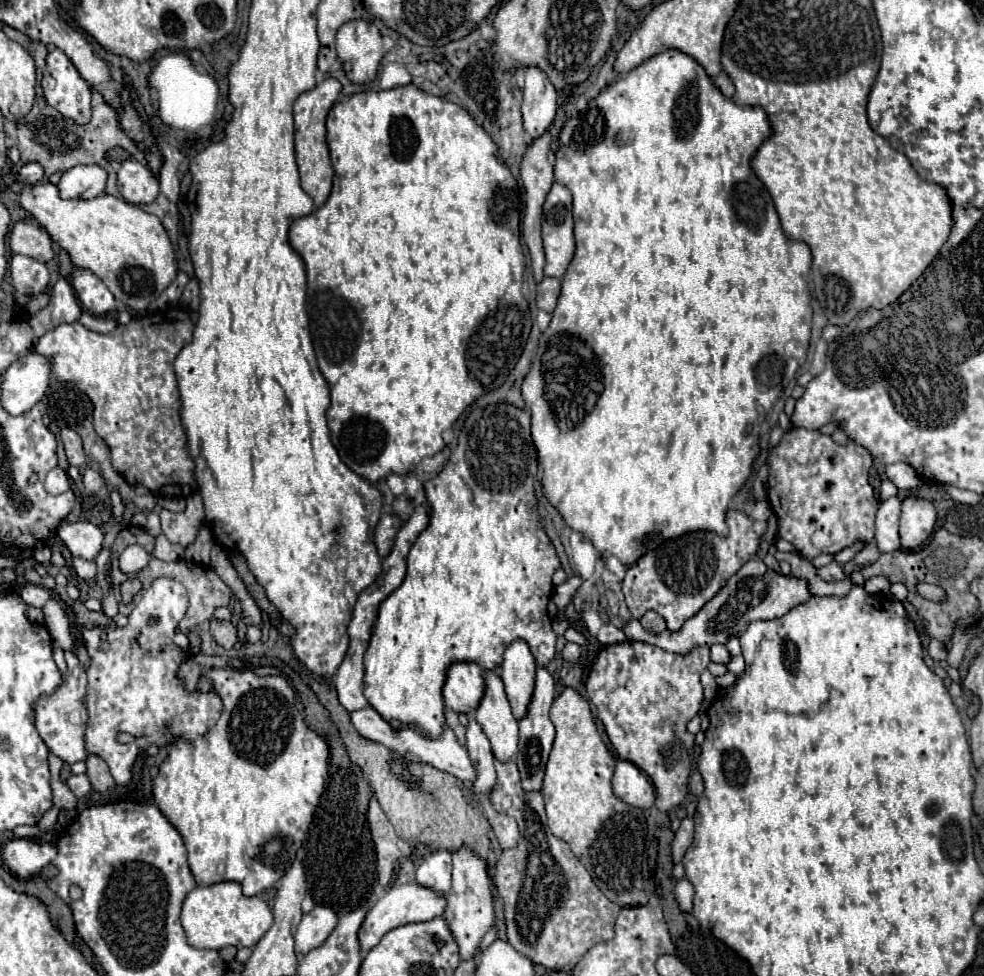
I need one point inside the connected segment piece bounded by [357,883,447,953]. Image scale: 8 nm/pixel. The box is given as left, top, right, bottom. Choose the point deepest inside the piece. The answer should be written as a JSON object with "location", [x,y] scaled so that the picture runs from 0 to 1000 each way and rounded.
{"location":[410,926]}

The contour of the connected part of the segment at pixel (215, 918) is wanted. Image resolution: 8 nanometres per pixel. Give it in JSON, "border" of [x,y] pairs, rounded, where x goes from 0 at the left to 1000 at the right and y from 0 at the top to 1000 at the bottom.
{"border":[[[221,905],[221,907],[200,907],[188,921],[184,931],[184,948],[188,952],[192,968],[200,972],[227,972],[227,970],[259,970],[263,962],[277,948],[277,938],[271,925],[259,917],[249,919],[243,905]]]}

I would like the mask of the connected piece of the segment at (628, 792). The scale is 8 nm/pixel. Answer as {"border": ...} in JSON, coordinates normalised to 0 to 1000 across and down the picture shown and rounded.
{"border":[[[627,780],[623,792],[623,813],[641,827],[660,829],[666,823],[666,808],[660,796],[639,780]]]}

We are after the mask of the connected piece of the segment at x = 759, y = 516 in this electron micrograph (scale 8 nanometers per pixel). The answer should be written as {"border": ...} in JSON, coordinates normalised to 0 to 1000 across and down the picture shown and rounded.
{"border":[[[779,511],[768,514],[761,526],[766,533],[778,534],[786,527],[784,516]]]}

